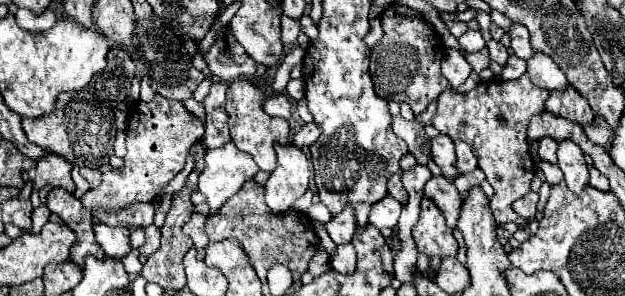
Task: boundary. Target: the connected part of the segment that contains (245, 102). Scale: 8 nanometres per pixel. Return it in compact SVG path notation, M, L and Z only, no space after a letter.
M234 81L228 87L228 101L226 101L226 111L230 115L230 137L234 141L234 145L244 151L250 153L256 161L256 165L262 171L272 173L276 169L276 153L274 153L274 143L286 144L288 143L288 136L290 127L286 119L280 117L270 117L262 111L262 101L268 97L268 93L260 87L254 87L248 81Z

